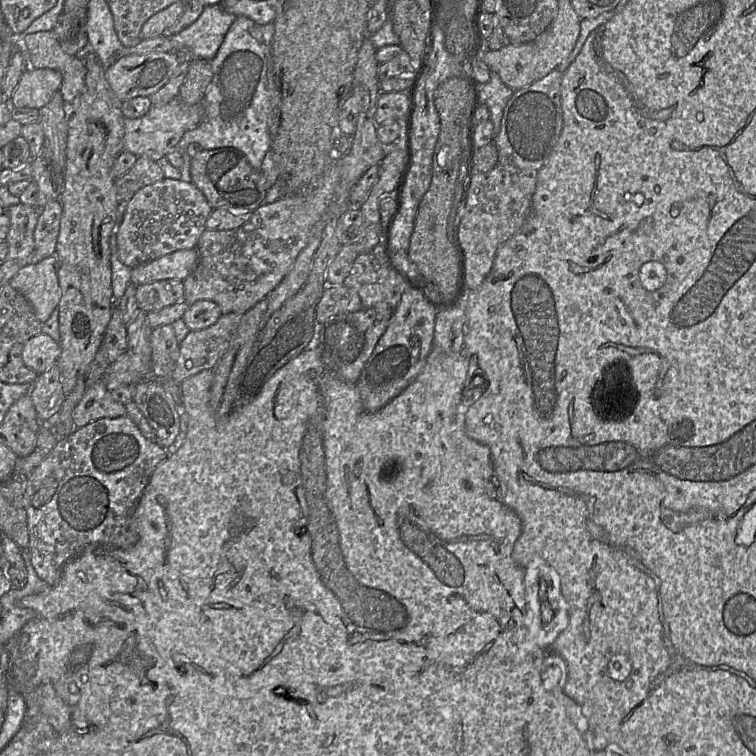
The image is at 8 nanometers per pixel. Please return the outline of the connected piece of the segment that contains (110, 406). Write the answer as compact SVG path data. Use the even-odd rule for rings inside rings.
M101 380L92 384L72 411L77 428L101 418L117 418L126 415L123 404L114 400Z

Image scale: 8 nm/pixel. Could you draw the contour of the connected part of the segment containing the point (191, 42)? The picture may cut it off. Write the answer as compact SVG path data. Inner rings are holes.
M221 4L205 5L195 22L170 36L176 46L173 52L180 56L185 52L187 58L211 61L235 18Z

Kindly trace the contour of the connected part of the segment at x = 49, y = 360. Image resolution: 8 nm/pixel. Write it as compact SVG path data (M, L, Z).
M43 332L31 337L25 343L21 353L24 364L37 374L57 364L59 355L59 343Z

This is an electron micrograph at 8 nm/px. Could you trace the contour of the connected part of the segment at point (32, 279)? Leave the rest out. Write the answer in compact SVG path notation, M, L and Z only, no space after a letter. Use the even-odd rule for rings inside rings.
M56 256L25 265L12 277L9 284L29 301L37 319L41 323L45 322L57 308L60 299Z

